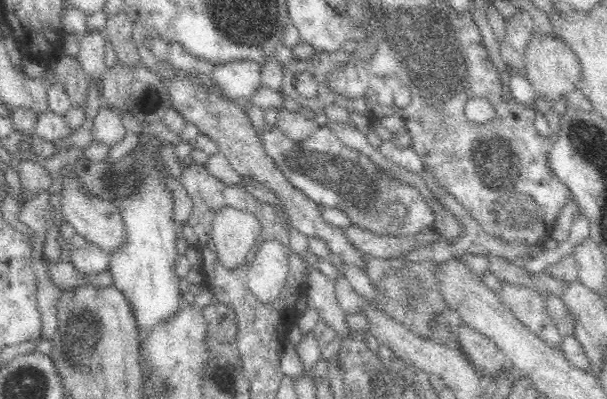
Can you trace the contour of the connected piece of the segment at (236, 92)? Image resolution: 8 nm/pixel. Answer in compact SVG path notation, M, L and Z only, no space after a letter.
M235 60L215 65L208 77L229 100L250 100L261 87L261 64L252 60Z

